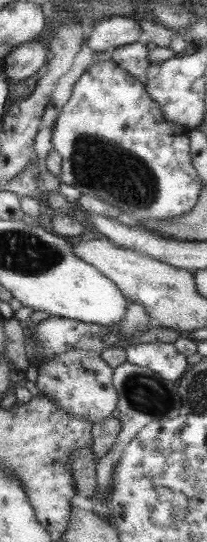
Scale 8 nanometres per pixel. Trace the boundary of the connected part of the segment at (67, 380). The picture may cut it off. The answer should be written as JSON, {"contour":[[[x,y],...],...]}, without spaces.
{"contour":[[[73,348],[61,354],[47,356],[38,367],[35,384],[40,395],[55,400],[59,408],[97,423],[109,417],[117,409],[117,390],[113,386],[114,367],[110,366],[97,352]]]}

